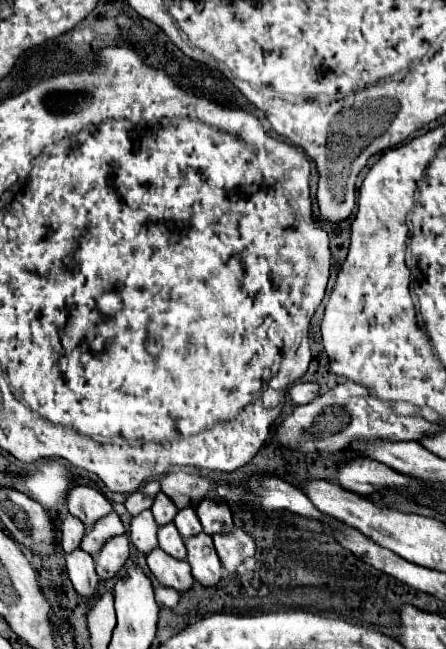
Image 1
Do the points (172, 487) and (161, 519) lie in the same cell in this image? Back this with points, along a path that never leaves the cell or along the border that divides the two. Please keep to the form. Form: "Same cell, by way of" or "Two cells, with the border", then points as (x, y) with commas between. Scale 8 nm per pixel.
Two cells, with the border (161, 491), (179, 509)

